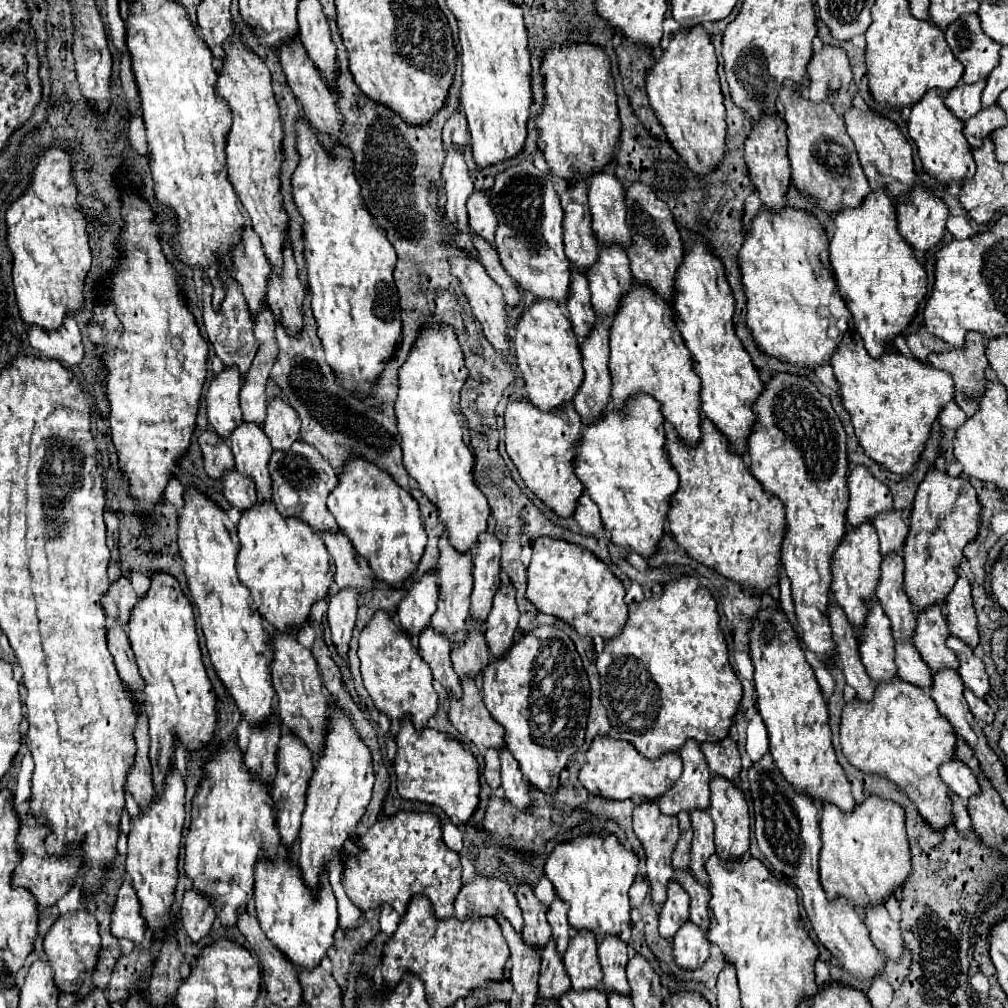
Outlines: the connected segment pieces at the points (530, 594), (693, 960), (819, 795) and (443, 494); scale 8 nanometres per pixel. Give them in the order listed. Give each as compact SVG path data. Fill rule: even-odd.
M538 538L532 544L532 550L526 598L536 606L536 610L560 618L580 636L600 636L602 640L610 640L622 632L628 618L624 586L602 560L586 548L554 538Z
M686 922L674 936L674 962L682 970L696 970L700 968L706 958L710 956L710 940L706 932L702 932L696 924Z
M780 606L762 608L750 630L750 658L754 664L754 686L758 692L758 712L770 736L770 754L774 764L798 790L816 804L834 804L842 812L850 812L856 804L850 782L836 760L832 734L828 726L828 708L822 700L820 684L814 670L804 658L792 624Z
M430 324L422 330L400 368L400 390L396 400L404 468L408 476L418 482L422 494L436 506L438 518L448 532L448 542L452 542L450 546L462 554L476 546L478 534L486 532L490 518L486 496L474 484L470 434L458 406L464 382L466 366L454 330Z

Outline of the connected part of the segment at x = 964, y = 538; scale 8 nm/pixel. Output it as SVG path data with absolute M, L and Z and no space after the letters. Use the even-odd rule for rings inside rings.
M932 468L918 486L910 512L910 532L904 544L904 590L916 612L946 602L958 580L956 570L964 558L964 548L976 540L980 510L978 494L966 478L950 478L946 472Z

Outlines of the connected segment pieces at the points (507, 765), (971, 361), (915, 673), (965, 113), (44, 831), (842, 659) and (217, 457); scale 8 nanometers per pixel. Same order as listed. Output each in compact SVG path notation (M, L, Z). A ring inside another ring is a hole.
M500 748L500 760L502 760L502 788L506 798L518 808L528 810L532 806L530 798L530 786L524 782L522 770L518 770L518 762L510 758L510 752L506 748Z
M970 332L966 336L966 346L960 350L948 350L944 354L930 354L928 356L930 366L934 366L936 370L946 370L950 372L952 380L954 380L954 402L966 412L966 416L974 416L978 412L982 394L986 390L986 368L988 368L988 360L986 360L986 344L982 334L978 332Z
M910 640L904 644L900 642L896 644L896 666L898 666L898 676L904 682L910 682L918 688L932 686L932 672L926 666L926 662L920 658L918 650Z
M984 80L968 86L964 82L960 82L956 88L950 90L950 94L944 96L944 104L946 108L950 108L950 112L954 116L958 116L962 122L970 120L974 114L978 114L982 110L980 106L980 96L984 90Z
M44 824L42 826L20 826L20 834L18 834L18 850L20 850L20 864L14 868L14 874L12 874L12 886L14 888L26 888L32 892L32 896L36 898L38 904L44 904L44 906L54 906L74 884L74 876L80 868L80 852L74 850L74 852L68 852L66 856L62 858L50 858L46 854L46 848L44 848L44 838L48 836L50 828L46 828Z
M834 600L830 602L828 616L830 616L836 650L838 650L838 662L846 682L856 690L858 700L872 700L876 684L870 680L870 676L866 674L866 668L862 666L860 652L858 652L858 638L854 634L856 630L846 622L842 608L838 608Z
M206 430L198 438L202 454L204 454L204 470L212 480L222 480L224 472L234 470L234 456L228 444L214 434L212 430Z

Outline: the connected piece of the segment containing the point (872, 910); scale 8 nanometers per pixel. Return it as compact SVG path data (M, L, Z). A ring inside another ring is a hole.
M868 906L866 910L862 910L862 918L866 928L870 930L870 938L876 948L882 950L888 960L898 962L904 950L898 922L888 916L884 906Z

